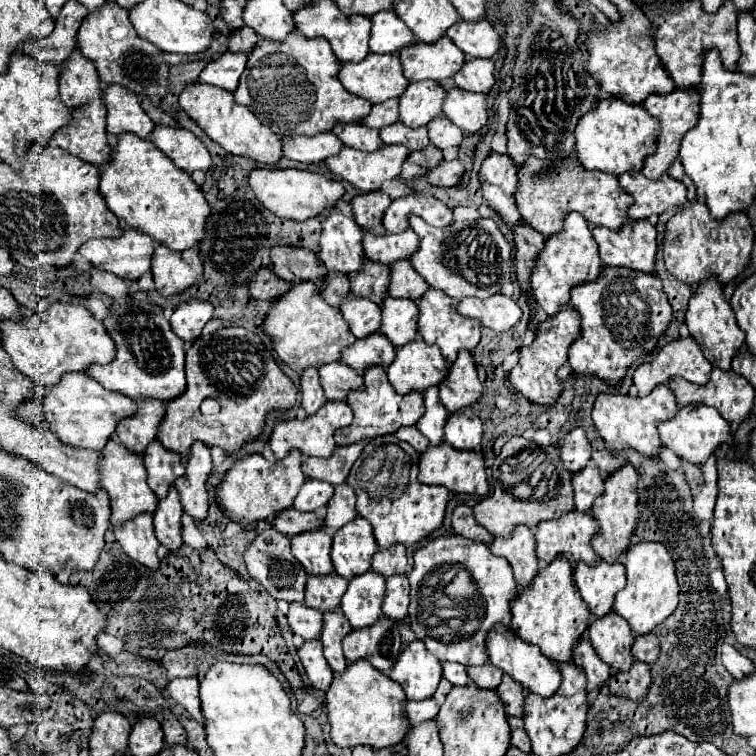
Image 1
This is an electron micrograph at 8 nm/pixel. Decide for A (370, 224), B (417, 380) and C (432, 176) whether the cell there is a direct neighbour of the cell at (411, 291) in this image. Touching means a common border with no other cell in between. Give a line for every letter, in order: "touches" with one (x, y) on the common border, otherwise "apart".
A: apart
B: apart
C: apart

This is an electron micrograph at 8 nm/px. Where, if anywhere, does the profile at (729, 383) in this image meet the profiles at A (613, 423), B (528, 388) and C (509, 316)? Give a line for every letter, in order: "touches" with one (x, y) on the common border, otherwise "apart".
A: touches (673, 396)
B: apart
C: apart

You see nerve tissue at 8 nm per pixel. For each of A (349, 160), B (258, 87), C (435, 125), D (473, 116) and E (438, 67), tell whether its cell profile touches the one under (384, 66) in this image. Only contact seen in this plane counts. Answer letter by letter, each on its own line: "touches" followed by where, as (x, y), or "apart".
A: apart
B: touches (348, 90)
C: apart
D: apart
E: touches (402, 69)

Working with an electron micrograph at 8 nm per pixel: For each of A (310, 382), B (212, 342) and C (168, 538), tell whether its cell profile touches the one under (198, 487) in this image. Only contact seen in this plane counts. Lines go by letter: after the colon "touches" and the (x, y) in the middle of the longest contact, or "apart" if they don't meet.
A: apart
B: touches (192, 445)
C: touches (179, 498)

